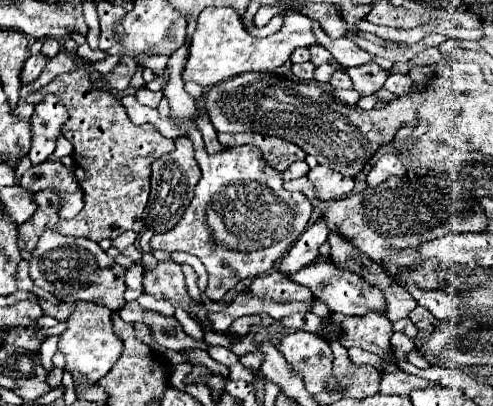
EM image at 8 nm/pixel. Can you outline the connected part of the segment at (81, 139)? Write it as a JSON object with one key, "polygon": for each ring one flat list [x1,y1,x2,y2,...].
{"polygon":[[85,68,55,76,47,86,29,94,27,102,35,106,45,94,57,94,61,104,69,110,69,118,65,126,61,126,61,134,73,144,73,158,77,164,75,176,83,188,85,206,75,218,61,220,57,214,59,196,53,190,37,192,35,216,17,228,19,248,31,252,45,230,53,230,63,236,83,236,93,242,101,242,103,238,113,240,127,230,139,232,143,228,143,210,149,198,151,164,161,158,161,154,169,154,175,142,163,138,157,130,153,130,153,126,135,126,113,94,91,88,91,78]]}

